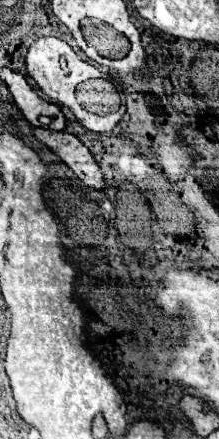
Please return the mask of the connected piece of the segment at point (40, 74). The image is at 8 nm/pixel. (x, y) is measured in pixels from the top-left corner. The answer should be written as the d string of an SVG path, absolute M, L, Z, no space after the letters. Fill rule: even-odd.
M43 37L39 39L27 53L27 73L35 79L35 83L39 85L39 89L57 105L65 105L69 107L75 117L79 119L79 123L83 127L87 127L89 131L95 131L95 133L107 133L107 131L113 131L113 127L119 123L121 115L105 115L105 117L99 117L99 115L91 115L89 111L85 111L77 99L75 99L75 87L87 79L95 79L95 77L103 77L103 79L109 79L109 73L103 73L101 69L97 69L95 65L83 61L77 57L77 53L69 47L69 43L57 39L57 37Z

